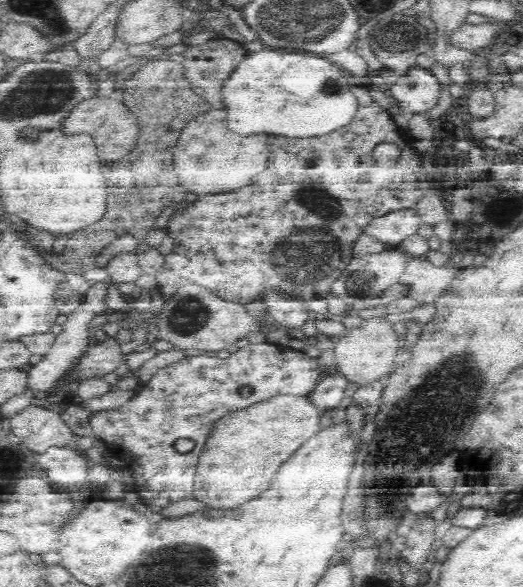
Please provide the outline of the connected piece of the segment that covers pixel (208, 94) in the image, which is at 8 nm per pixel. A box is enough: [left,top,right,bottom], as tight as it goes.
[179,36,248,109]

